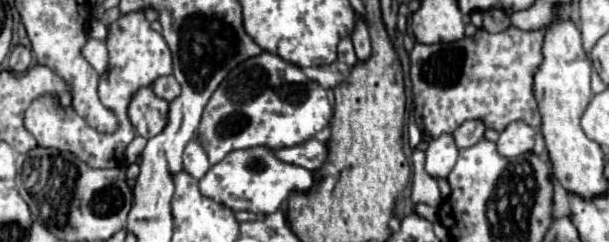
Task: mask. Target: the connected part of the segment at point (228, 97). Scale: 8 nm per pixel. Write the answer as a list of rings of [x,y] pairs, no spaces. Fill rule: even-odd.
[[[262,52],[260,56],[254,56],[238,64],[234,70],[230,70],[230,74],[212,94],[202,114],[202,122],[198,128],[198,142],[206,150],[210,164],[216,164],[228,152],[240,148],[268,146],[272,150],[278,150],[302,144],[312,136],[316,136],[318,132],[322,132],[330,124],[330,120],[332,120],[332,104],[328,100],[328,92],[320,84],[310,80],[300,66],[294,66],[276,54]]]

